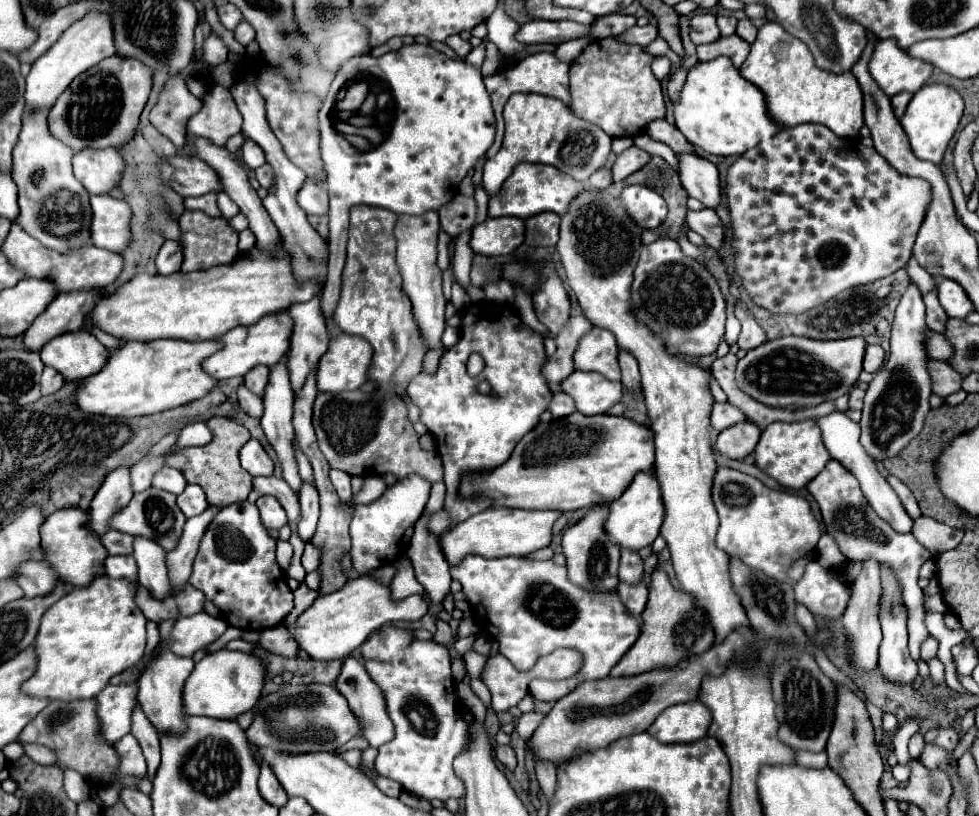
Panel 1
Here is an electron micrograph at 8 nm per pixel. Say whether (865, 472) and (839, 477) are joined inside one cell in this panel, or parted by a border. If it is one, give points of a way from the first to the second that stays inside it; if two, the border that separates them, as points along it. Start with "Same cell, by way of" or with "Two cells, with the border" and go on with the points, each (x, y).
Two cells, with the border (832, 458), (835, 461), (840, 461), (841, 465), (857, 478), (865, 499), (877, 512), (877, 515), (887, 523)

